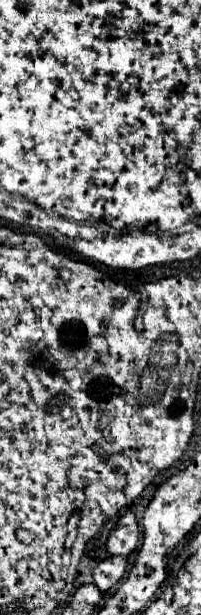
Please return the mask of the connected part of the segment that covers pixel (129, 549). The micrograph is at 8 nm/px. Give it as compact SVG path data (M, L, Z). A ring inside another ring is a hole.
M129 511L119 519L117 527L111 531L107 539L107 551L109 555L127 557L137 549L137 543L139 543L139 525L135 515Z

